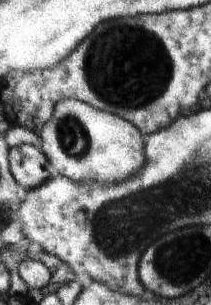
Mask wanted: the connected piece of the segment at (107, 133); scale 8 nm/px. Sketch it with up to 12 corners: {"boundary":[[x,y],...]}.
{"boundary":[[61,100],[38,135],[54,173],[126,182],[147,161],[135,124]]}

